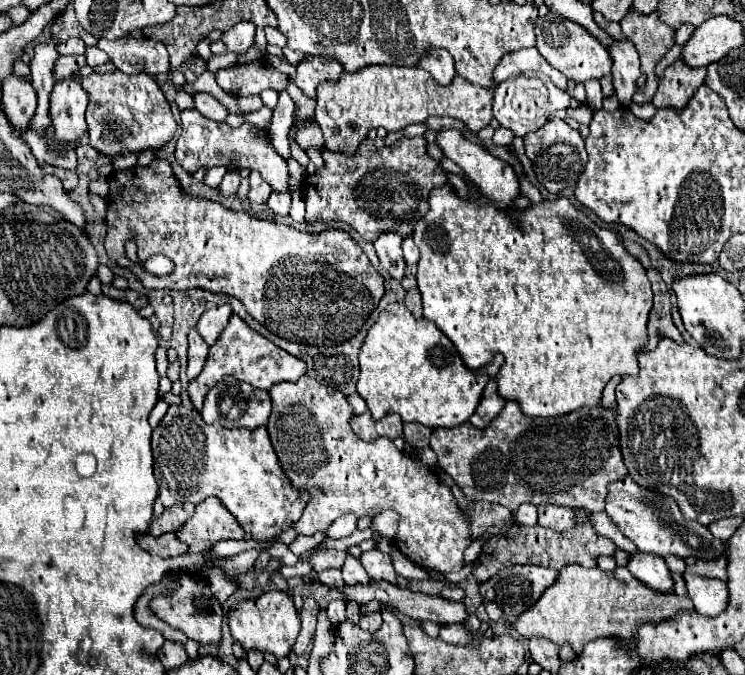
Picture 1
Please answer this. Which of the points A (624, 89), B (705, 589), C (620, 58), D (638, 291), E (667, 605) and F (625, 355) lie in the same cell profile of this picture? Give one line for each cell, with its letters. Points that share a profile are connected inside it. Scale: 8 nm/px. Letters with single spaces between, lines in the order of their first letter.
A C
B
D F
E

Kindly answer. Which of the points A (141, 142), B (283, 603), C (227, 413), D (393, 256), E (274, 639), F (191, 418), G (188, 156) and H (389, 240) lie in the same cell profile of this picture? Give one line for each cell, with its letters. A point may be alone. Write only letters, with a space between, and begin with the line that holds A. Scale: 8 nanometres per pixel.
A
B E
C
D H
F
G

